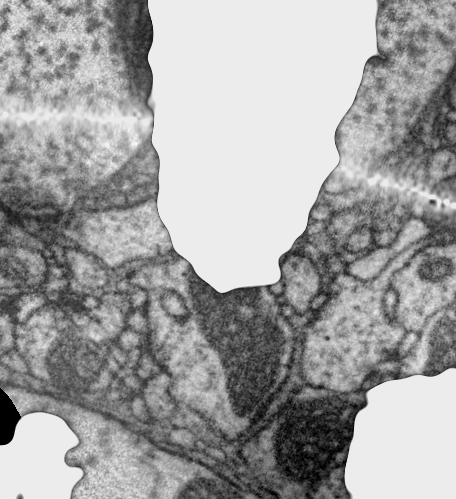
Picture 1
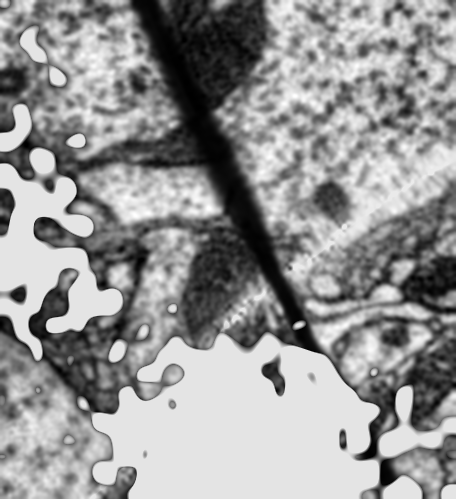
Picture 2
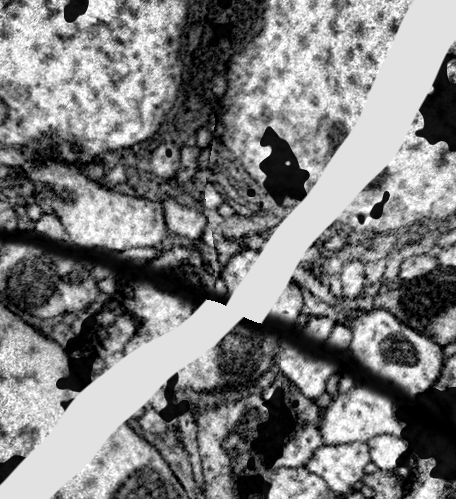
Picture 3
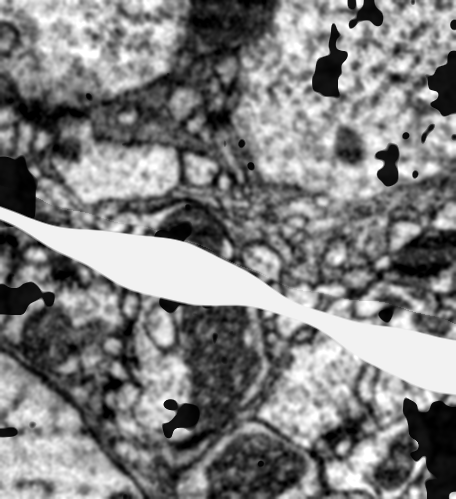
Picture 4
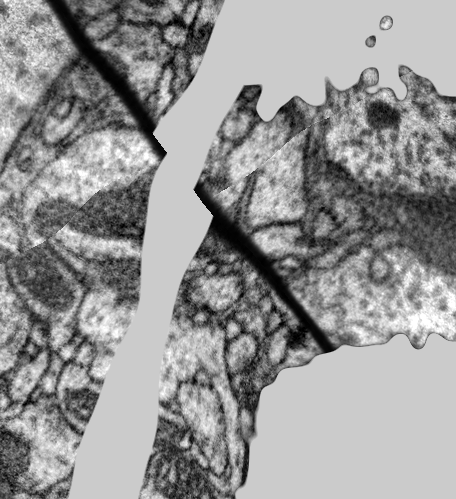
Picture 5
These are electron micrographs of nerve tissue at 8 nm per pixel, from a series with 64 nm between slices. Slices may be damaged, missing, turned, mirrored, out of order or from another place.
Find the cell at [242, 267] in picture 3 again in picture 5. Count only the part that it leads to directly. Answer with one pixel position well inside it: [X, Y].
[220, 292]

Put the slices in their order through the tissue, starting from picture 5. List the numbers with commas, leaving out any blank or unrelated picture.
5, 2, 1, 4, 3

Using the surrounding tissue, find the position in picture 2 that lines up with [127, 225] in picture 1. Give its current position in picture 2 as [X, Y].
[161, 178]

